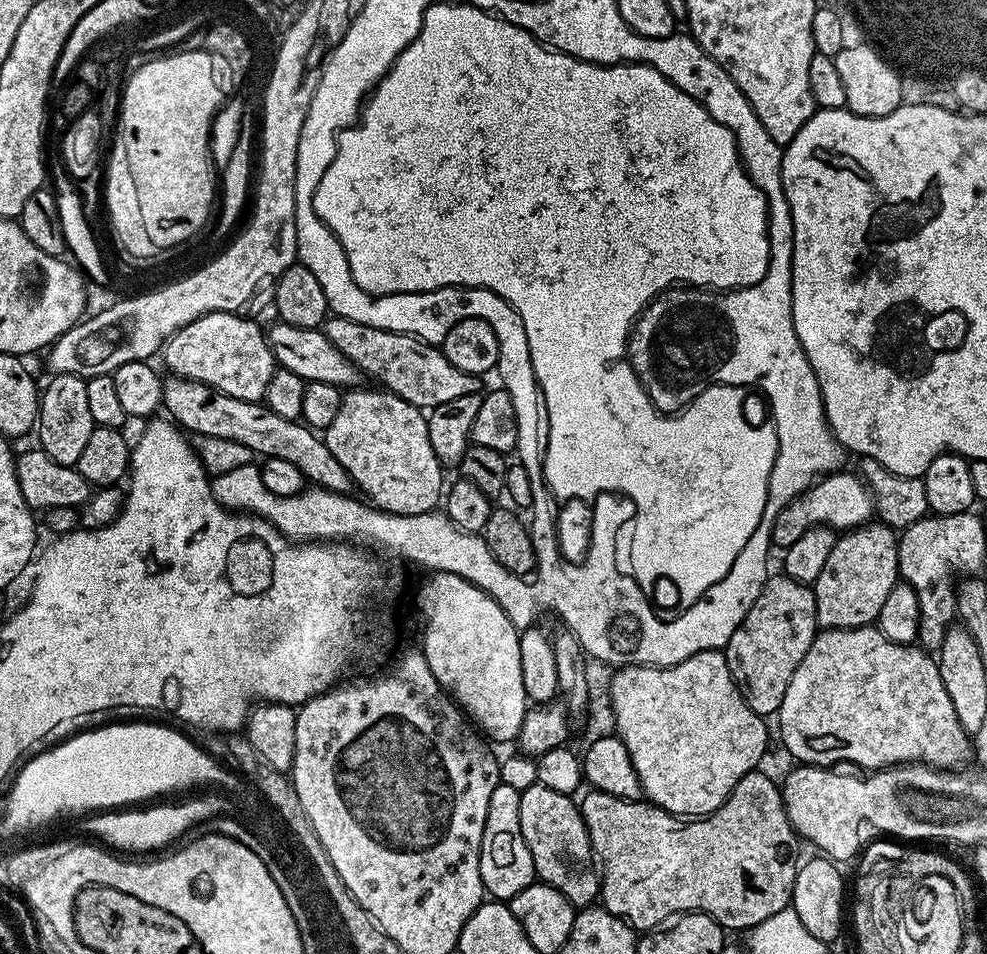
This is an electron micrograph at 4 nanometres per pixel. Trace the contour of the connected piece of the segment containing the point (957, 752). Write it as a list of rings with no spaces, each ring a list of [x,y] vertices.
[[[879,627],[867,628],[826,628],[817,631],[810,650],[806,650],[806,658],[794,670],[794,678],[790,678],[790,686],[786,686],[786,698],[782,698],[782,706],[778,713],[780,720],[780,740],[790,755],[804,766],[840,766],[845,760],[848,764],[857,764],[860,770],[879,770],[898,764],[927,764],[930,768],[956,770],[970,760],[970,736],[962,730],[962,722],[958,722],[958,714],[954,714],[954,706],[950,703],[950,694],[946,694],[946,686],[942,686],[940,665],[928,656],[923,647],[916,644],[899,644],[890,642]]]

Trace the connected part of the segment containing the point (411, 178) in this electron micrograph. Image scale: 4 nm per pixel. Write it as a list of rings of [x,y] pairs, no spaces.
[[[432,8],[432,12],[428,12],[428,20],[424,20],[424,32],[421,32],[421,33],[420,33],[420,38],[419,38],[419,40],[418,40],[418,41],[417,41],[417,42],[416,42],[416,44],[414,44],[414,45],[413,45],[413,46],[412,46],[412,48],[409,48],[409,50],[408,50],[408,52],[406,52],[406,53],[405,53],[405,54],[404,54],[404,56],[401,56],[401,60],[400,60],[400,63],[399,63],[399,64],[398,64],[398,65],[397,65],[397,66],[396,66],[396,69],[395,69],[395,71],[394,71],[394,72],[392,72],[392,75],[390,75],[390,76],[388,76],[388,80],[386,80],[386,81],[385,81],[385,82],[384,82],[384,85],[383,85],[383,87],[380,87],[380,91],[378,91],[378,92],[377,92],[377,94],[376,94],[376,98],[375,98],[375,100],[372,100],[372,104],[369,104],[369,108],[368,108],[368,111],[367,111],[367,113],[366,113],[366,114],[365,114],[365,116],[364,116],[364,123],[363,123],[363,124],[360,124],[360,125],[359,125],[359,127],[355,127],[355,128],[354,128],[354,130],[347,130],[347,131],[346,131],[346,133],[343,133],[343,134],[342,134],[342,138],[338,138],[338,139],[337,139],[337,140],[336,140],[336,153],[335,153],[335,154],[334,154],[334,155],[332,155],[332,157],[331,157],[331,158],[330,158],[330,159],[329,159],[329,160],[328,160],[328,161],[327,161],[327,164],[328,164],[328,169],[326,169],[326,170],[325,170],[325,172],[324,172],[324,173],[322,173],[322,174],[321,174],[321,176],[320,176],[320,173],[319,173],[319,176],[318,176],[318,179],[317,179],[317,180],[316,180],[316,181],[315,181],[315,184],[314,184],[314,191],[313,191],[313,194],[312,194],[312,208],[313,208],[313,210],[314,210],[314,211],[315,211],[315,212],[316,212],[316,213],[317,213],[317,214],[318,214],[318,218],[319,218],[319,219],[320,219],[320,221],[321,221],[321,222],[323,222],[323,224],[324,224],[324,225],[325,225],[325,226],[326,226],[326,227],[328,227],[328,228],[329,228],[329,230],[330,230],[330,231],[332,231],[332,233],[334,233],[334,235],[336,235],[336,237],[337,237],[337,238],[338,238],[338,242],[339,242],[339,243],[340,243],[340,245],[341,245],[341,246],[342,246],[342,250],[343,250],[343,251],[344,251],[344,253],[345,253],[345,254],[346,254],[346,262],[347,262],[347,263],[348,263],[348,265],[349,265],[349,266],[350,266],[350,274],[351,274],[351,275],[352,275],[352,277],[353,277],[353,278],[354,278],[354,282],[355,282],[355,283],[356,283],[356,284],[357,284],[357,285],[358,285],[358,286],[359,286],[359,287],[360,287],[360,289],[361,289],[361,290],[362,290],[362,291],[364,291],[364,292],[368,292],[368,293],[369,293],[369,294],[371,294],[371,296],[393,296],[393,295],[394,295],[394,294],[395,294],[395,293],[396,293],[396,292],[433,292],[433,291],[434,291],[434,290],[438,290],[438,289],[439,289],[439,288],[451,288],[451,287],[453,287],[453,286],[459,286],[459,287],[462,287],[462,288],[488,288],[488,289],[490,289],[490,291],[491,291],[491,292],[493,292],[493,293],[494,293],[494,294],[498,294],[498,295],[499,295],[499,296],[501,296],[501,297],[502,297],[502,298],[503,298],[503,300],[505,300],[505,301],[506,301],[506,302],[510,302],[510,306],[514,306],[514,310],[515,310],[515,311],[516,311],[516,313],[517,313],[517,314],[518,314],[518,318],[522,318],[522,326],[526,326],[526,342],[530,342],[530,358],[531,358],[531,359],[532,359],[532,365],[533,365],[533,366],[534,366],[534,374],[535,374],[535,375],[536,375],[536,378],[537,378],[537,380],[539,380],[539,382],[540,382],[540,389],[541,389],[541,390],[543,390],[543,392],[544,392],[544,401],[545,401],[545,402],[546,402],[546,406],[547,406],[547,407],[548,407],[548,449],[547,449],[547,450],[546,450],[546,454],[545,454],[545,455],[544,455],[544,477],[545,477],[545,478],[546,478],[546,482],[547,482],[547,483],[548,483],[548,488],[549,488],[549,489],[550,489],[550,491],[551,491],[551,492],[552,492],[552,495],[553,495],[553,496],[555,496],[555,497],[556,497],[556,499],[557,499],[557,501],[560,501],[560,502],[565,502],[565,501],[567,501],[567,500],[570,500],[570,499],[578,499],[578,497],[579,497],[579,496],[590,496],[590,495],[591,495],[591,494],[592,494],[592,492],[596,492],[596,488],[624,488],[624,492],[632,492],[632,496],[636,496],[636,504],[640,504],[640,524],[636,524],[636,543],[635,543],[635,544],[638,544],[638,552],[640,552],[640,556],[642,556],[642,566],[636,566],[636,568],[642,568],[642,570],[638,570],[638,572],[639,572],[639,577],[640,577],[640,582],[642,582],[642,584],[644,584],[644,586],[646,586],[646,588],[648,588],[648,586],[650,586],[650,582],[652,582],[652,580],[654,580],[654,578],[656,578],[656,574],[668,574],[668,576],[672,576],[672,578],[676,578],[676,580],[680,580],[680,582],[686,582],[686,600],[688,600],[688,602],[690,602],[690,600],[692,600],[692,599],[695,599],[695,596],[697,596],[697,595],[699,595],[699,592],[700,592],[700,590],[701,590],[701,588],[704,588],[704,589],[706,589],[706,590],[710,590],[710,586],[714,586],[714,582],[718,582],[718,581],[719,581],[719,580],[721,580],[721,579],[722,579],[722,578],[726,578],[726,570],[730,570],[730,566],[734,566],[734,558],[738,558],[738,554],[739,554],[739,553],[740,553],[740,551],[741,551],[741,550],[742,550],[742,546],[746,546],[746,541],[747,541],[747,540],[748,540],[748,539],[750,539],[750,534],[754,534],[754,530],[755,530],[755,529],[756,529],[756,527],[758,527],[758,526],[759,526],[759,525],[760,525],[760,519],[761,519],[761,518],[762,518],[762,510],[763,510],[763,509],[764,509],[764,507],[765,507],[765,506],[766,506],[766,494],[767,494],[767,493],[768,493],[768,483],[769,483],[769,482],[770,482],[770,474],[771,474],[771,473],[772,473],[772,467],[773,467],[773,466],[774,466],[774,462],[775,462],[775,461],[776,461],[776,452],[777,452],[777,450],[778,450],[778,449],[779,449],[779,448],[780,448],[780,443],[779,443],[779,442],[778,442],[778,434],[777,434],[777,433],[776,433],[776,422],[775,422],[775,420],[772,420],[772,421],[770,421],[770,422],[762,422],[762,424],[760,424],[760,426],[752,426],[752,424],[748,424],[748,420],[747,420],[747,397],[748,397],[748,396],[749,396],[749,394],[751,394],[751,393],[752,393],[752,391],[753,391],[753,389],[752,389],[752,388],[751,388],[751,387],[748,387],[748,386],[713,386],[713,387],[711,387],[711,388],[707,388],[707,389],[706,389],[706,390],[702,390],[702,394],[698,394],[698,395],[697,395],[697,396],[696,396],[696,397],[694,397],[694,398],[693,398],[693,400],[692,400],[692,401],[691,401],[691,402],[690,402],[690,403],[688,403],[688,406],[687,406],[687,408],[682,408],[682,409],[680,409],[680,411],[679,411],[679,412],[677,412],[677,413],[675,413],[675,414],[665,414],[665,413],[662,413],[662,412],[659,412],[659,411],[658,411],[658,409],[656,409],[656,407],[655,407],[655,406],[653,406],[653,404],[651,404],[651,403],[650,403],[650,402],[644,402],[644,405],[642,405],[642,406],[641,406],[641,408],[640,408],[640,396],[641,396],[641,393],[640,393],[640,392],[639,392],[639,391],[636,391],[636,392],[637,392],[637,393],[636,393],[636,392],[628,392],[628,393],[626,393],[626,394],[625,394],[625,396],[624,396],[624,401],[622,401],[622,402],[621,402],[621,404],[620,404],[620,408],[621,408],[621,410],[622,410],[622,411],[624,411],[624,412],[619,412],[619,410],[618,410],[618,409],[616,409],[616,408],[615,408],[615,406],[614,406],[614,405],[612,405],[612,395],[614,395],[614,394],[615,394],[615,392],[616,392],[616,388],[615,388],[615,386],[614,386],[614,385],[612,385],[612,384],[604,384],[604,379],[606,379],[606,378],[607,378],[607,376],[608,376],[608,367],[610,367],[610,366],[611,366],[611,364],[616,364],[616,363],[618,363],[618,362],[619,362],[619,360],[621,360],[621,361],[623,361],[623,360],[624,360],[624,359],[625,359],[625,356],[626,356],[626,353],[627,353],[627,351],[628,351],[628,336],[629,336],[629,335],[630,335],[630,333],[632,333],[632,326],[633,326],[633,324],[635,324],[635,323],[636,323],[636,320],[637,320],[637,319],[638,319],[638,317],[640,317],[640,314],[641,314],[641,312],[643,312],[643,311],[644,311],[644,309],[645,309],[645,308],[647,308],[647,307],[648,307],[648,303],[650,303],[650,302],[651,302],[651,300],[652,300],[652,299],[654,299],[654,297],[655,297],[655,296],[658,296],[658,295],[660,295],[660,293],[662,293],[662,292],[665,292],[665,290],[667,290],[667,288],[670,288],[670,287],[673,287],[673,286],[676,286],[676,285],[680,285],[680,286],[691,286],[691,287],[693,287],[693,288],[711,288],[711,289],[713,289],[713,290],[731,290],[731,289],[733,289],[733,288],[749,288],[749,287],[750,287],[750,286],[754,286],[754,285],[755,285],[755,284],[757,284],[757,282],[758,282],[758,281],[760,281],[760,280],[761,280],[761,279],[762,279],[762,278],[763,278],[763,277],[764,277],[764,275],[765,275],[765,274],[766,274],[766,270],[767,270],[767,269],[768,269],[768,255],[769,255],[769,254],[770,254],[770,246],[769,246],[769,245],[768,245],[768,200],[767,200],[767,199],[766,199],[766,197],[765,197],[765,196],[764,196],[764,195],[763,195],[763,194],[762,194],[762,190],[761,190],[761,189],[760,189],[760,187],[758,187],[758,186],[757,186],[757,184],[755,184],[755,183],[754,183],[754,181],[753,181],[753,180],[751,180],[751,178],[750,178],[750,177],[749,177],[749,176],[748,176],[748,172],[747,172],[747,171],[746,171],[746,169],[744,169],[744,162],[743,162],[743,160],[741,160],[741,158],[740,158],[740,151],[739,151],[739,150],[738,150],[738,146],[737,146],[737,145],[736,145],[736,135],[734,135],[734,133],[732,133],[732,132],[731,132],[731,130],[730,130],[730,129],[729,129],[729,128],[727,128],[727,127],[726,127],[726,126],[722,126],[722,122],[718,122],[718,121],[717,121],[717,120],[715,120],[715,118],[713,118],[713,116],[712,116],[712,115],[710,115],[710,113],[709,113],[709,112],[707,112],[707,110],[705,110],[705,109],[704,109],[704,107],[703,107],[703,106],[701,106],[701,104],[700,104],[700,103],[698,103],[698,101],[696,101],[696,100],[695,100],[695,98],[694,98],[694,97],[693,97],[693,96],[691,96],[691,95],[690,95],[690,94],[686,94],[686,93],[685,93],[685,92],[683,92],[683,91],[682,91],[682,90],[678,90],[678,86],[674,86],[674,82],[670,82],[670,81],[669,81],[669,80],[668,80],[668,79],[667,79],[667,78],[665,78],[665,77],[664,77],[664,76],[663,76],[663,75],[662,75],[662,74],[658,74],[658,70],[654,70],[654,69],[653,69],[653,68],[651,68],[651,67],[650,67],[650,66],[646,66],[646,65],[645,65],[645,64],[638,64],[638,65],[635,65],[635,64],[592,64],[592,63],[591,63],[591,62],[590,62],[590,61],[589,61],[589,60],[576,60],[576,59],[575,59],[575,58],[573,58],[573,56],[567,56],[567,54],[565,54],[565,52],[558,52],[558,51],[557,51],[557,52],[544,52],[544,48],[536,48],[536,44],[532,44],[532,40],[528,40],[528,36],[524,36],[524,32],[516,32],[516,28],[508,28],[508,24],[500,24],[500,20],[488,20],[488,16],[480,16],[480,12],[472,12],[472,8]]]

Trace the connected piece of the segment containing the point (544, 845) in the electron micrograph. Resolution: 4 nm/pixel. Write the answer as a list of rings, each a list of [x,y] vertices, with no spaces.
[[[532,782],[520,793],[520,821],[522,838],[530,846],[537,877],[554,886],[573,906],[595,905],[600,894],[601,873],[577,801]]]

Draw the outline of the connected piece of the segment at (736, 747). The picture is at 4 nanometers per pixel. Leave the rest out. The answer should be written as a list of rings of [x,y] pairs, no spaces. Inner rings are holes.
[[[706,650],[678,662],[674,666],[665,668],[655,668],[646,665],[626,665],[617,667],[612,672],[612,685],[608,688],[608,696],[612,699],[612,716],[616,719],[615,735],[619,736],[620,741],[626,746],[626,750],[632,759],[634,770],[640,779],[640,791],[651,803],[657,804],[662,810],[672,813],[677,818],[699,818],[708,816],[711,812],[716,812],[726,802],[726,798],[738,786],[738,782],[747,772],[757,771],[760,759],[764,756],[764,751],[768,748],[768,728],[765,717],[754,714],[750,706],[746,706],[744,693],[734,682],[730,674],[728,660],[724,657],[723,651]]]

